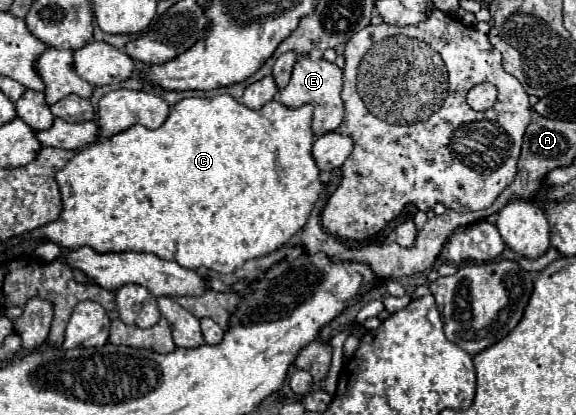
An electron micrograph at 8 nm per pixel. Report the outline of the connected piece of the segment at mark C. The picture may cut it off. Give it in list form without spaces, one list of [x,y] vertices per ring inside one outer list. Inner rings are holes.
[[[221,94],[215,98],[183,98],[181,102],[175,104],[175,110],[169,112],[167,120],[159,128],[149,130],[141,124],[133,124],[129,130],[123,130],[111,138],[101,138],[101,140],[89,144],[87,148],[83,148],[79,154],[75,154],[75,158],[71,158],[67,162],[67,166],[63,170],[59,170],[55,176],[59,182],[59,188],[61,188],[63,214],[59,216],[59,220],[33,230],[31,236],[33,238],[47,236],[55,244],[69,248],[69,250],[77,250],[81,246],[91,246],[97,252],[125,252],[125,250],[151,252],[155,256],[159,256],[161,260],[173,260],[173,262],[181,264],[183,268],[191,268],[191,270],[209,268],[209,270],[215,270],[221,274],[235,272],[247,260],[265,256],[265,254],[281,248],[285,242],[289,242],[289,238],[293,234],[297,234],[307,224],[309,214],[321,194],[319,168],[311,154],[311,148],[315,142],[311,120],[313,120],[311,104],[305,104],[299,108],[287,108],[281,102],[271,100],[261,110],[251,110],[251,108],[239,104],[229,94]]]

